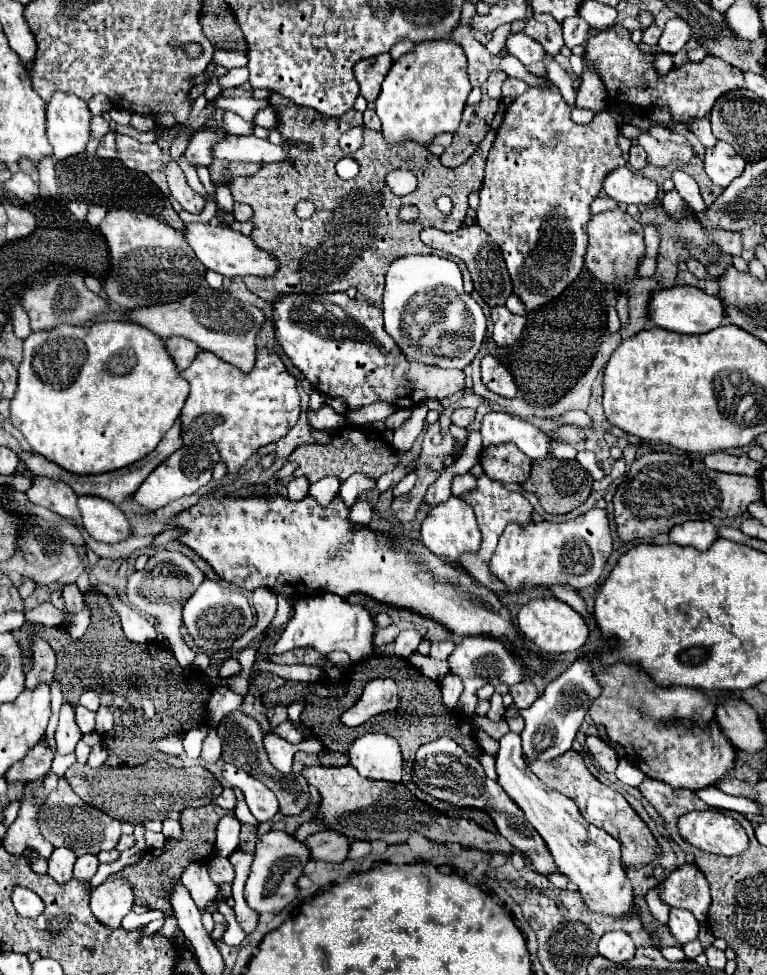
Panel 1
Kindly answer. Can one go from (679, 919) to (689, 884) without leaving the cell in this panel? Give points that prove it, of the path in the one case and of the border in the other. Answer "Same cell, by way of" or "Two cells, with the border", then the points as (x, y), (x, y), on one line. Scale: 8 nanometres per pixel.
Two cells, with the border (671, 908), (681, 908), (684, 910), (689, 910), (692, 914), (694, 914), (696, 920), (698, 920), (700, 925)

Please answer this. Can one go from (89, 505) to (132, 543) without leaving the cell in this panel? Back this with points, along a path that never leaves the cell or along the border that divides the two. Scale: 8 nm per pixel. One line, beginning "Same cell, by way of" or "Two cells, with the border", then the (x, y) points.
Two cells, with the border (83, 526), (94, 540), (106, 544), (120, 543), (127, 540), (131, 535)

